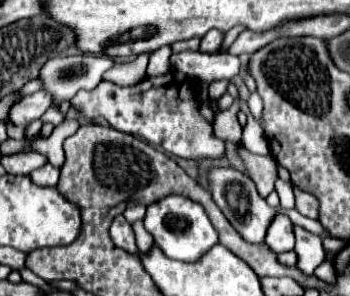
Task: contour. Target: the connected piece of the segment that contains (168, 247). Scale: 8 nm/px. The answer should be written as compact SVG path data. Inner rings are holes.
M170 194L158 202L152 202L144 216L144 228L154 236L154 242L160 246L160 250L174 260L194 262L214 244L218 244L218 232L210 224L202 204L180 194Z

